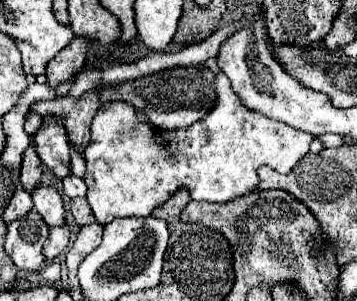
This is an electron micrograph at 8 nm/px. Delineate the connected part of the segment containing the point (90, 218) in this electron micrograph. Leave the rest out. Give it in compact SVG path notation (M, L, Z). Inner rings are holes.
M72 199L70 211L72 211L74 221L76 221L78 227L84 227L84 225L90 225L90 223L96 221L94 213L92 213L92 209L90 209L90 205L88 205L86 199Z

